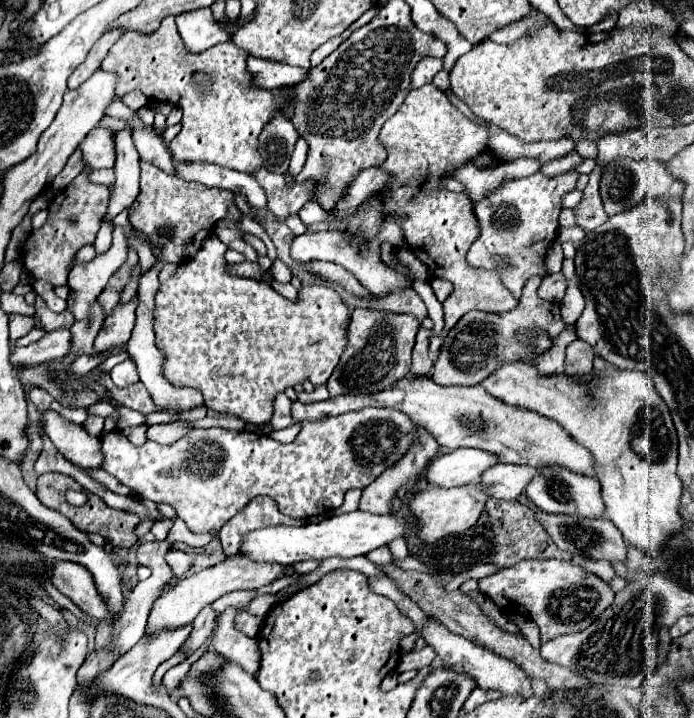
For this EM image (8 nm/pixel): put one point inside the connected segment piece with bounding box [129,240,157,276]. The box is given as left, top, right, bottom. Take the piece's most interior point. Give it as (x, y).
(146, 260)

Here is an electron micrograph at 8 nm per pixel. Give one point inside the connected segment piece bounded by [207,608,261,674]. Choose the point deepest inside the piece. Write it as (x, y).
(227, 640)

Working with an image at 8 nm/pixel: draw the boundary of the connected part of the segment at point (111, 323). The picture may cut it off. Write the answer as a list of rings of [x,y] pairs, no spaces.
[[[137,296],[127,304],[117,304],[115,310],[105,318],[97,338],[95,338],[95,350],[123,350],[125,342],[131,336],[131,330],[135,326],[135,308],[137,308]]]

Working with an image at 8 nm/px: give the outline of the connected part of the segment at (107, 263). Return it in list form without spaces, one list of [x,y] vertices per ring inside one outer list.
[[[115,226],[113,246],[103,256],[91,260],[91,264],[77,264],[68,276],[68,285],[74,290],[75,304],[72,309],[75,320],[89,318],[89,308],[95,302],[95,296],[103,292],[109,278],[117,268],[127,260],[127,240],[123,230]]]

